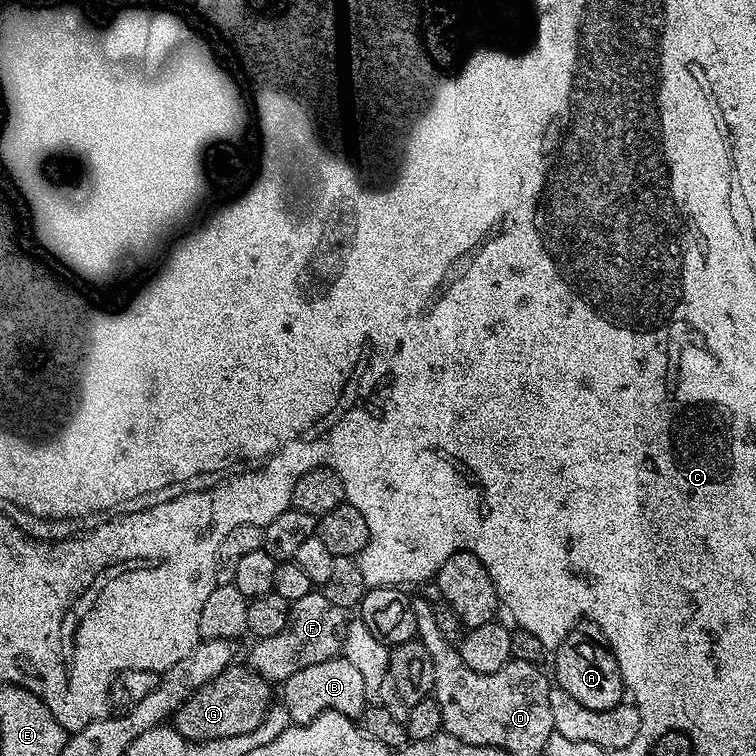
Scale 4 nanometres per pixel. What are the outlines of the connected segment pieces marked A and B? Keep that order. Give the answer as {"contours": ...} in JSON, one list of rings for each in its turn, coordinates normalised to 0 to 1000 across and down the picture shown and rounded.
{"contours":[[[[771,819],[759,827],[734,857],[731,868],[735,868],[730,873],[730,884],[735,888],[734,909],[749,913],[749,918],[754,918],[759,929],[770,929],[775,939],[807,939],[827,925],[828,911],[817,876],[788,825]]],[[[454,866],[431,876],[421,876],[415,881],[405,881],[394,886],[394,892],[384,892],[384,897],[373,901],[373,910],[373,930],[384,944],[386,958],[409,958],[427,942],[446,942],[467,950],[481,946],[484,922],[479,896],[474,893],[474,885],[462,873],[456,873]]]]}

